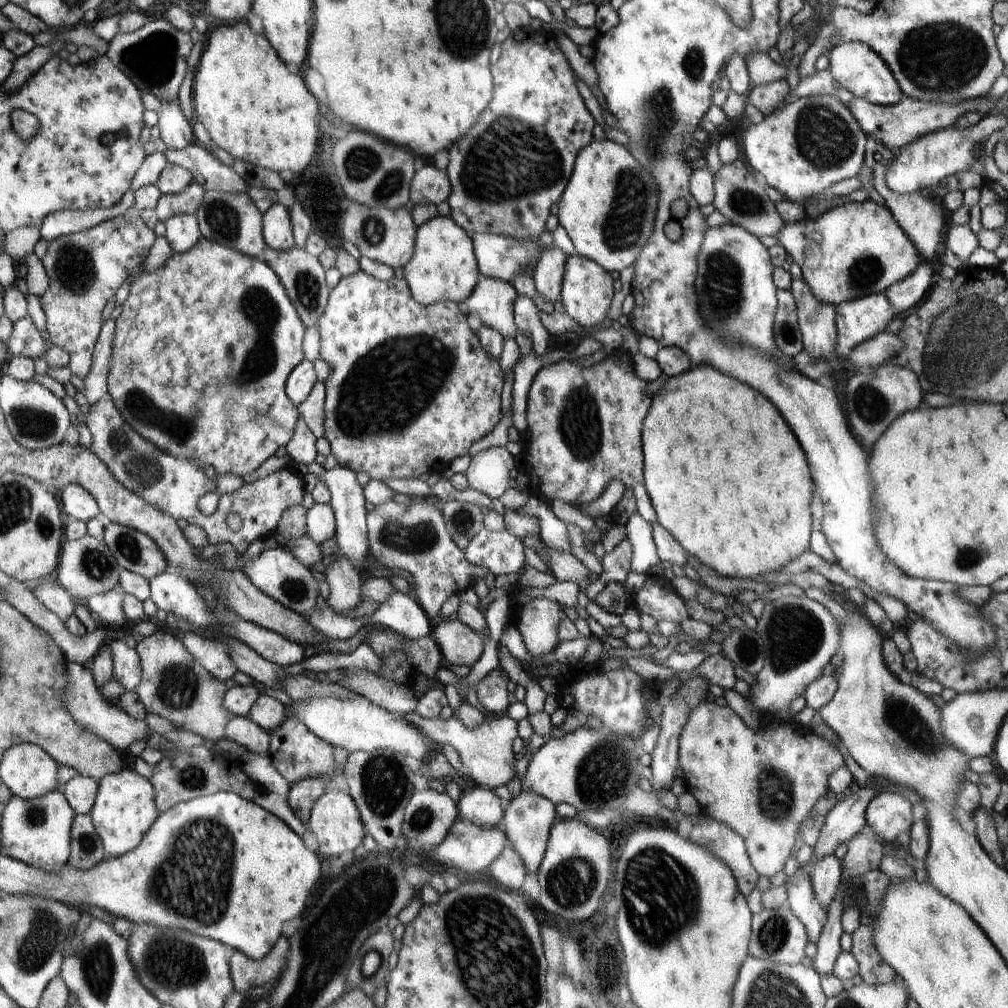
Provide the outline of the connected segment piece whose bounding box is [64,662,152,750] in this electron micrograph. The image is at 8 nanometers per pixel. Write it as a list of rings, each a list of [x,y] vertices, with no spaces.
[[[67,662],[66,670],[68,670],[70,690],[64,694],[64,704],[66,704],[66,710],[72,716],[72,720],[76,720],[76,724],[80,724],[84,730],[96,734],[100,740],[108,742],[114,749],[126,750],[136,740],[149,739],[152,732],[150,732],[150,728],[146,726],[144,721],[131,718],[126,712],[114,706],[110,700],[106,700],[98,692],[90,668],[77,663]]]

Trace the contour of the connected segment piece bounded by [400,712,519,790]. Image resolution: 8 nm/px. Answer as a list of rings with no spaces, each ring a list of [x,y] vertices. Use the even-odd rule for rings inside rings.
[[[416,712],[412,714],[400,715],[404,716],[404,720],[414,726],[420,734],[424,734],[426,738],[438,742],[441,746],[450,744],[453,746],[462,761],[464,772],[472,778],[474,783],[480,787],[495,790],[508,784],[510,780],[516,777],[514,768],[513,742],[519,736],[517,732],[518,723],[510,719],[507,715],[503,715],[498,720],[484,724],[479,728],[468,729],[458,720],[452,717],[449,720],[443,718],[426,719],[418,716]]]

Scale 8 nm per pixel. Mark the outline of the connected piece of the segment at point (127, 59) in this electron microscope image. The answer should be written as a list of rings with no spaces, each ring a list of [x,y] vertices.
[[[164,18],[147,20],[147,23],[129,34],[118,32],[114,40],[108,42],[105,56],[112,60],[112,64],[122,70],[138,91],[148,92],[160,101],[172,102],[179,96],[183,78],[187,72],[187,59],[196,42],[190,32],[182,32],[174,28]]]

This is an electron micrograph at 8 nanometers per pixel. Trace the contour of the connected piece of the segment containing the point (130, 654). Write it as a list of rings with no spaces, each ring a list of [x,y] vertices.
[[[117,640],[110,644],[112,654],[113,678],[126,691],[136,691],[142,682],[142,668],[138,654],[129,648],[124,640]]]

